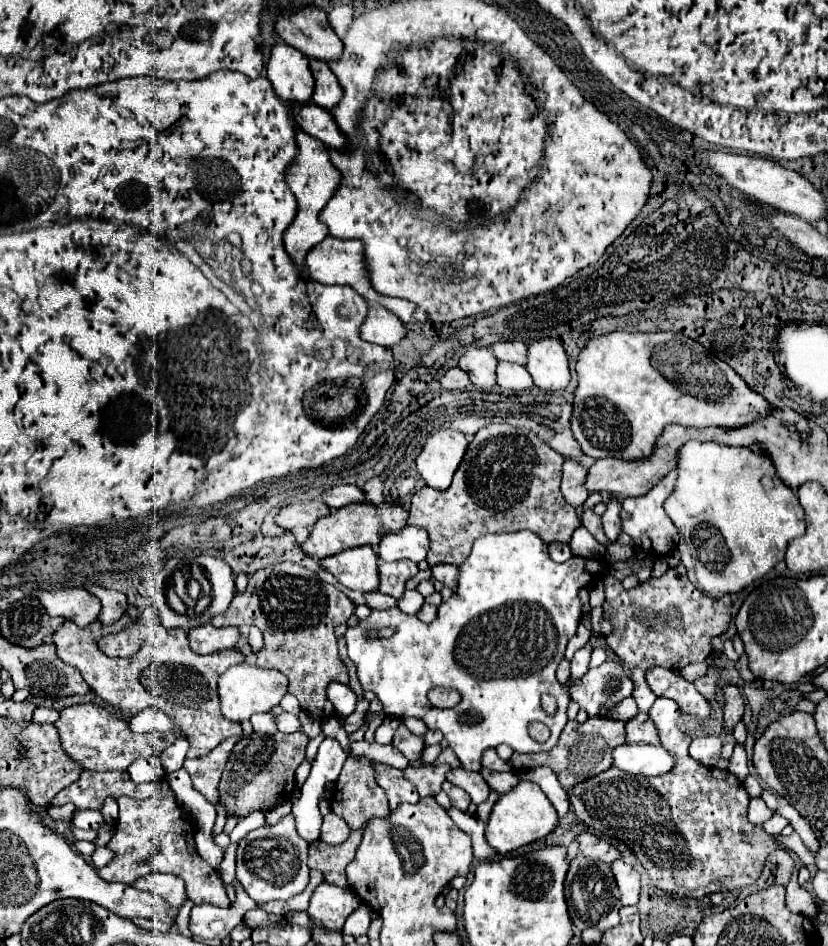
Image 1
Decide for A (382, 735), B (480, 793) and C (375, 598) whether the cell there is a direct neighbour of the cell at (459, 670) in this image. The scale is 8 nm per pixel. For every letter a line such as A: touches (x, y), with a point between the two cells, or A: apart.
A: touches (394, 716)
B: touches (469, 769)
C: touches (384, 609)

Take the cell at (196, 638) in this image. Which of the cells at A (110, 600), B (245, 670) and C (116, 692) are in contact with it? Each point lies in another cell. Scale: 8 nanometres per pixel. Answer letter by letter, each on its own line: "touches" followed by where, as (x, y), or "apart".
A: apart
B: apart
C: touches (204, 654)

